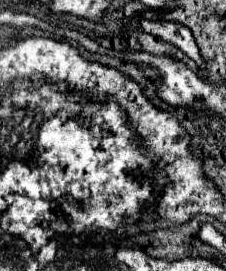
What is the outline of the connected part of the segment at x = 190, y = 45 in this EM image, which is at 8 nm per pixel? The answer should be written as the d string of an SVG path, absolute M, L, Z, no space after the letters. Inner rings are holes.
M141 19L141 27L145 33L151 33L159 39L163 39L165 43L171 43L173 47L181 49L189 59L193 59L197 63L197 67L203 71L205 69L205 61L201 59L199 51L197 51L197 43L191 35L191 31L179 23L171 23L171 21L147 21Z

